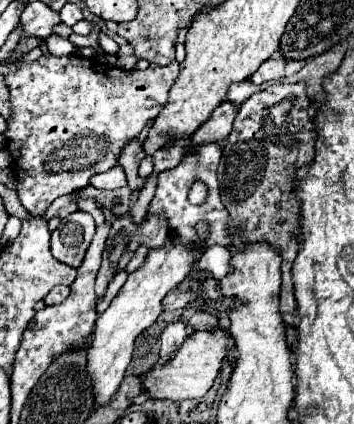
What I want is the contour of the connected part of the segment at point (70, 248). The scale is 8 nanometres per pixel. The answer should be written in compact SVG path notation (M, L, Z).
M70 213L52 233L52 255L70 267L80 267L86 249L94 237L94 229L96 225L90 213Z

